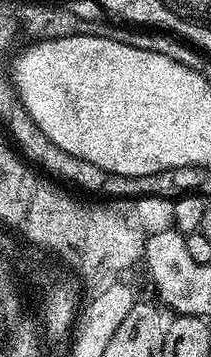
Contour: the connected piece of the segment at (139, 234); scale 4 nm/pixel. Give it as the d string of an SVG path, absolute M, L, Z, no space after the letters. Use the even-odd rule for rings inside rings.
M37 177L32 190L28 191L28 219L24 219L20 235L28 231L24 239L29 244L58 253L64 263L85 276L95 271L122 271L132 266L143 257L148 239L173 226L172 199L93 199L70 195L63 186L58 186L53 180ZM32 215L36 215L36 219L32 219Z

